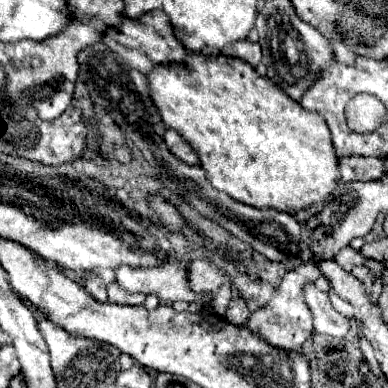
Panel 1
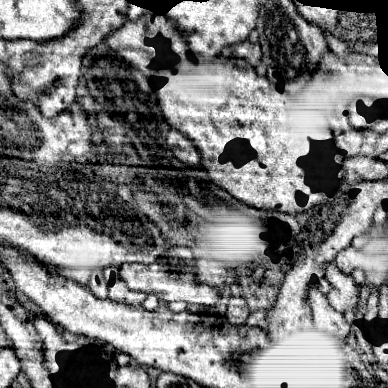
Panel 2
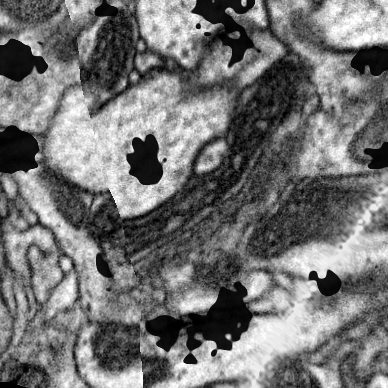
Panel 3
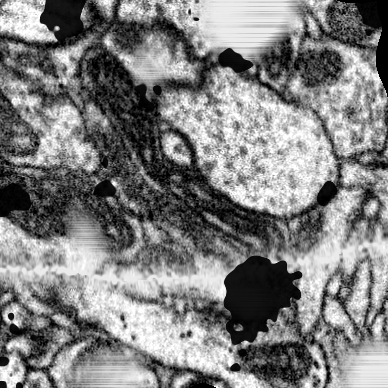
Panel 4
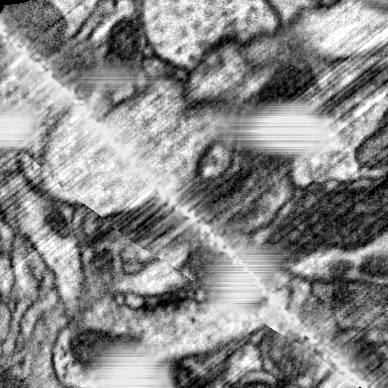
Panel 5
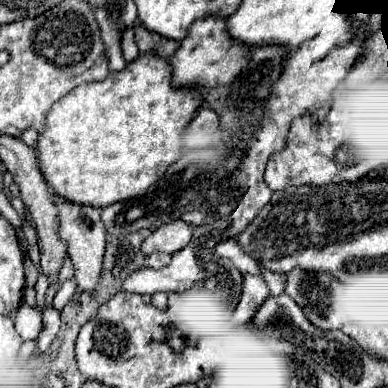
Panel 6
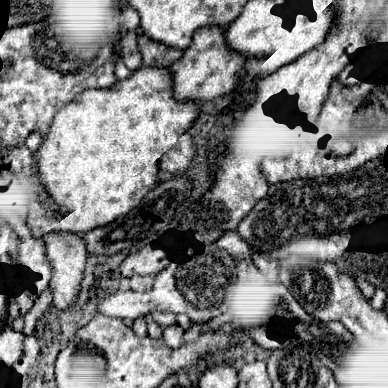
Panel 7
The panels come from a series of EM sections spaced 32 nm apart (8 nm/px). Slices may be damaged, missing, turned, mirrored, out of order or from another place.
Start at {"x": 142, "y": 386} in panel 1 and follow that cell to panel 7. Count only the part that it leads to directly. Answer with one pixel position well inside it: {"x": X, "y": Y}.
{"x": 253, "y": 381}

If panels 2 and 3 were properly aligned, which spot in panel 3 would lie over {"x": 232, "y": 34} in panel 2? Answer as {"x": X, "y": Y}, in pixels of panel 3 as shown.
{"x": 163, "y": 43}

